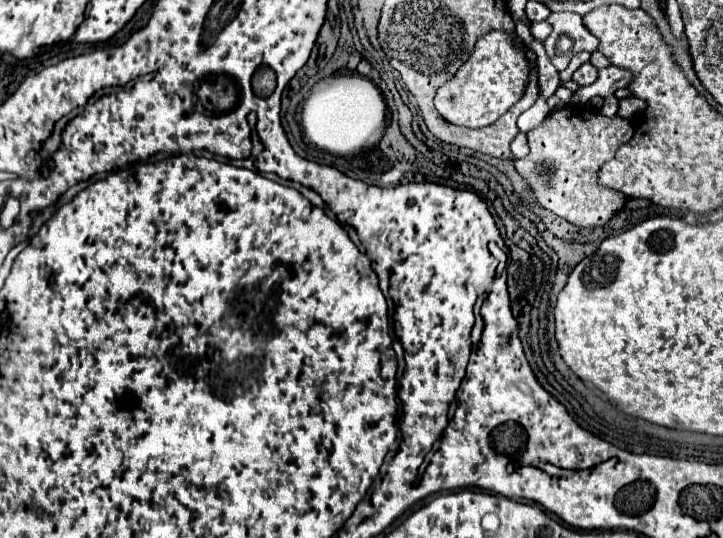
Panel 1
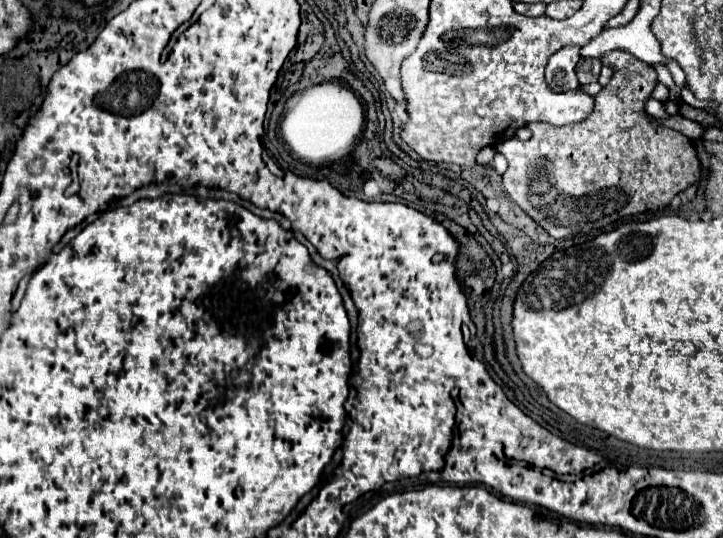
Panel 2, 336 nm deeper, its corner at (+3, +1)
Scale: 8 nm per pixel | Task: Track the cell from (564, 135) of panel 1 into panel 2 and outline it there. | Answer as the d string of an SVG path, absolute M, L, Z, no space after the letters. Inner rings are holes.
M623 50L607 52L601 62L609 64L615 74L611 82L595 96L595 110L583 122L563 128L551 126L547 122L531 122L527 124L531 130L529 140L521 142L517 138L509 138L497 146L497 152L509 160L509 168L503 174L503 186L507 194L553 238L589 232L617 222L623 216L663 208L681 190L693 186L701 176L693 142L677 130L651 124L647 118L645 100L651 96L657 84L655 70Z

